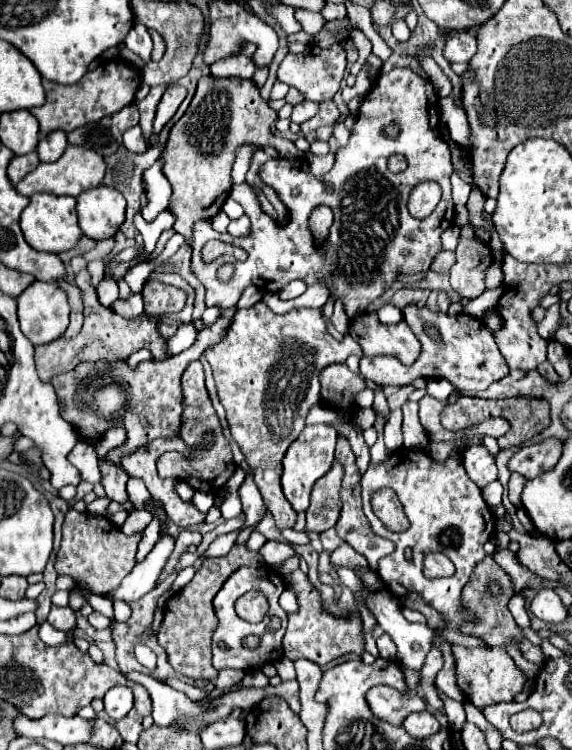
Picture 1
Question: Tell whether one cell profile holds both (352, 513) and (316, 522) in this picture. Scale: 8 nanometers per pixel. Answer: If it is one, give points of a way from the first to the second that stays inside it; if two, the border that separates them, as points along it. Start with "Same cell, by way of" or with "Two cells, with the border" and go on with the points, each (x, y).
Two cells, with the border (334, 461), (341, 464), (344, 470), (340, 489), (342, 508), (335, 527)

